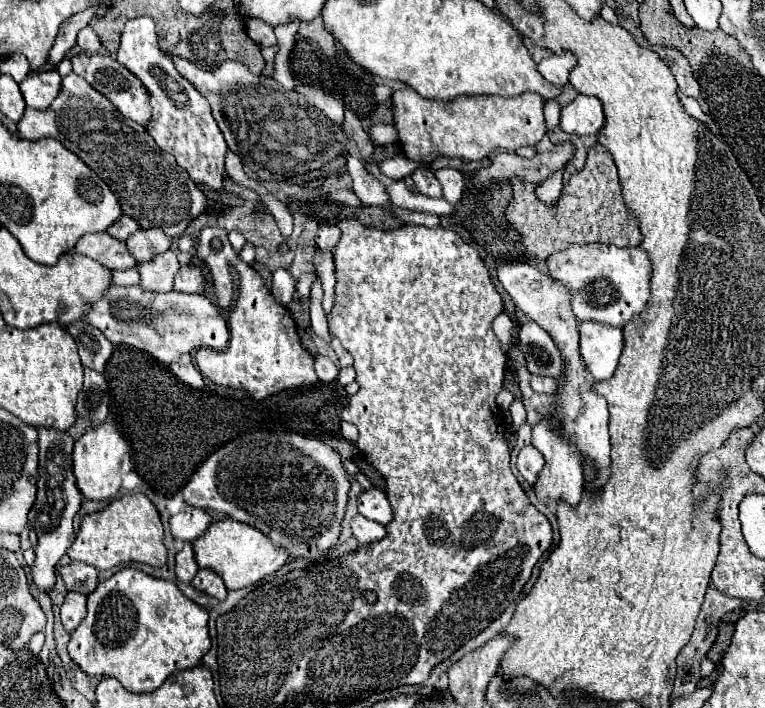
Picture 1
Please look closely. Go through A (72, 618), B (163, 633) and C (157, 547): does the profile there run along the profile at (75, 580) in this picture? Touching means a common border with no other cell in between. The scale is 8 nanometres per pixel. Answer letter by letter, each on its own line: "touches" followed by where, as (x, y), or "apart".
A: touches (78, 592)
B: touches (93, 589)
C: touches (86, 563)

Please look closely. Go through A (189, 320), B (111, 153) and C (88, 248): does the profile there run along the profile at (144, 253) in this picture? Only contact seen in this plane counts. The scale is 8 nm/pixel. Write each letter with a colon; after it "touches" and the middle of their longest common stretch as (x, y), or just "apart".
A: apart
B: touches (158, 228)
C: touches (130, 253)

